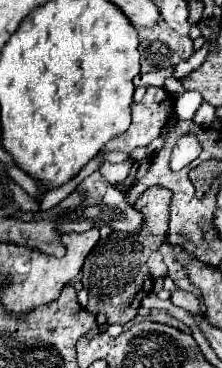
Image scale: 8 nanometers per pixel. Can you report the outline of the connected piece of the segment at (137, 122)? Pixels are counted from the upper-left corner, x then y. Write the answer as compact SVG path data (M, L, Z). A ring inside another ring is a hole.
M148 88L142 102L132 104L132 124L130 128L112 138L106 144L106 150L120 150L130 154L138 146L148 146L154 138L160 136L162 126L172 114L172 96L164 88Z

